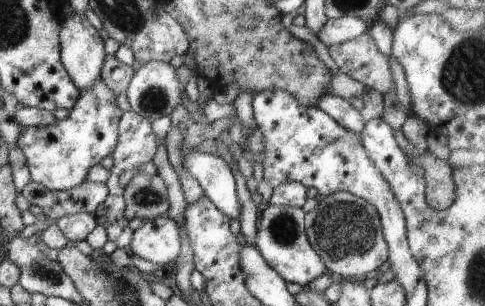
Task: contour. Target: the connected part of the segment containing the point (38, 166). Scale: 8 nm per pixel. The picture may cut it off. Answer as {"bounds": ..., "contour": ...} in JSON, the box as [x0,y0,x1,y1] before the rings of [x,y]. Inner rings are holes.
{"bounds":[17,78,124,191],"contour":[[[101,78],[88,88],[79,90],[79,97],[68,116],[48,126],[21,127],[17,138],[24,153],[31,181],[51,191],[73,190],[87,180],[88,171],[118,144],[119,120],[124,112],[116,103],[117,94]]]}

